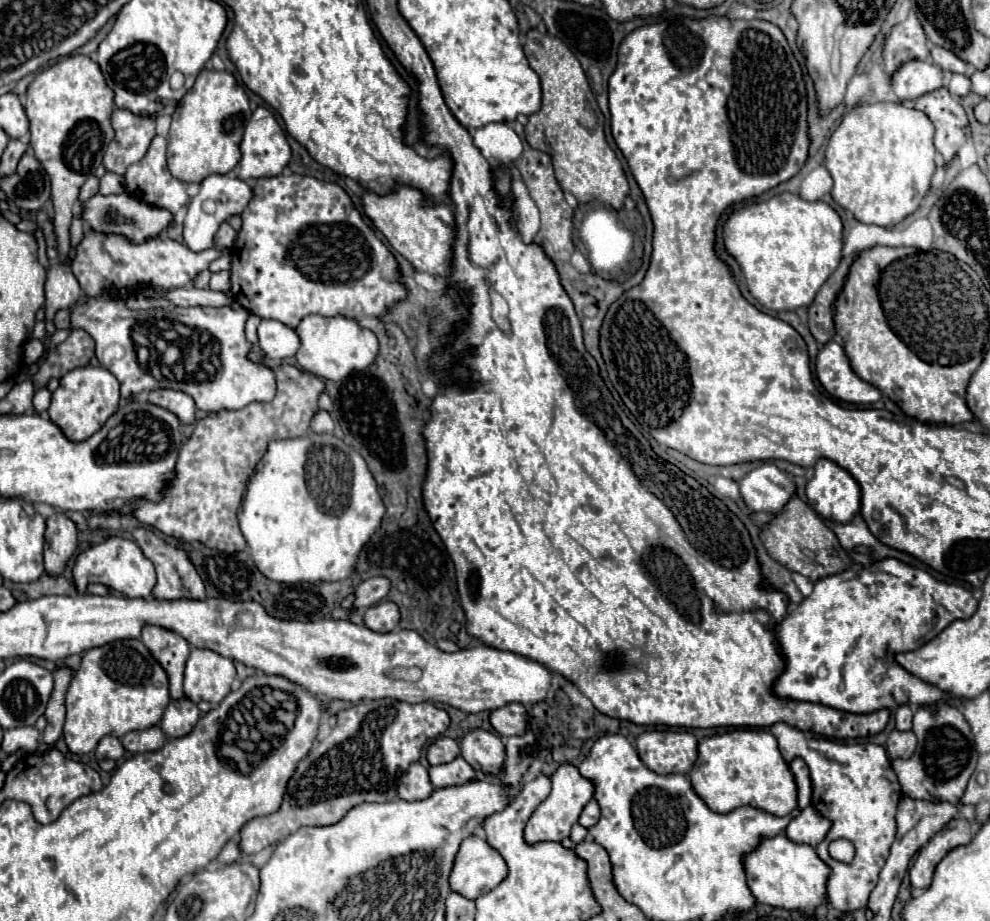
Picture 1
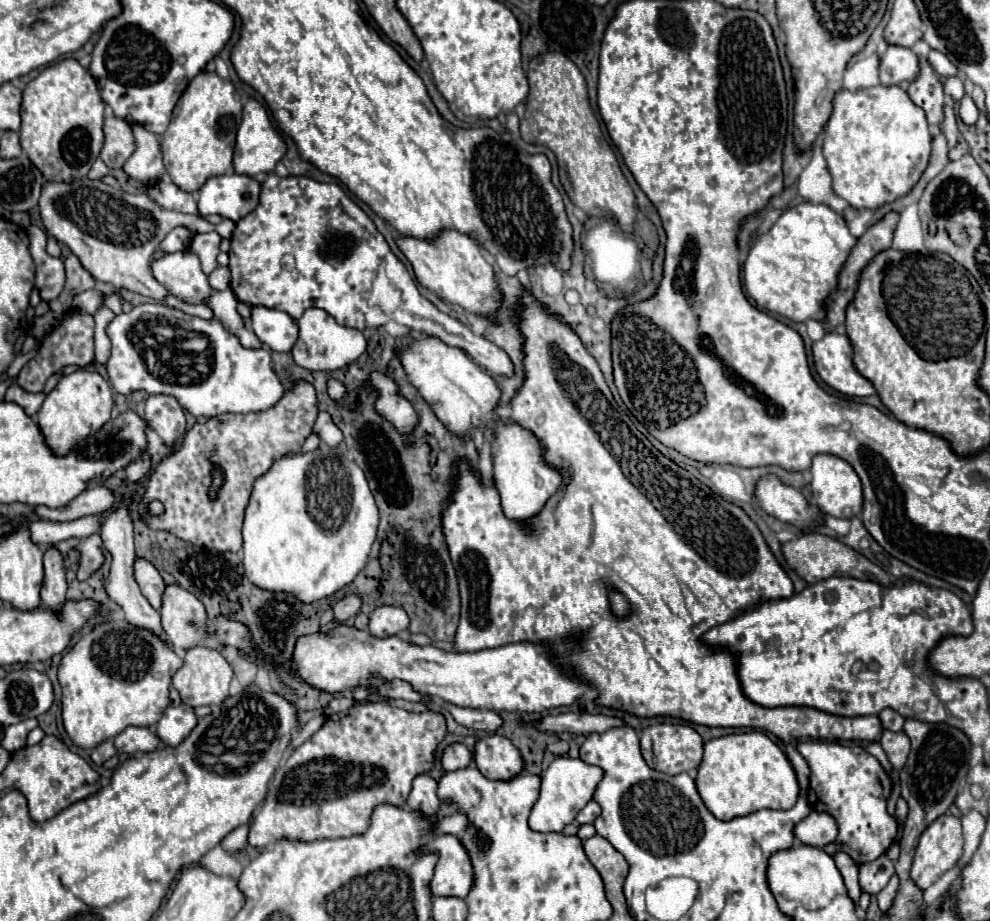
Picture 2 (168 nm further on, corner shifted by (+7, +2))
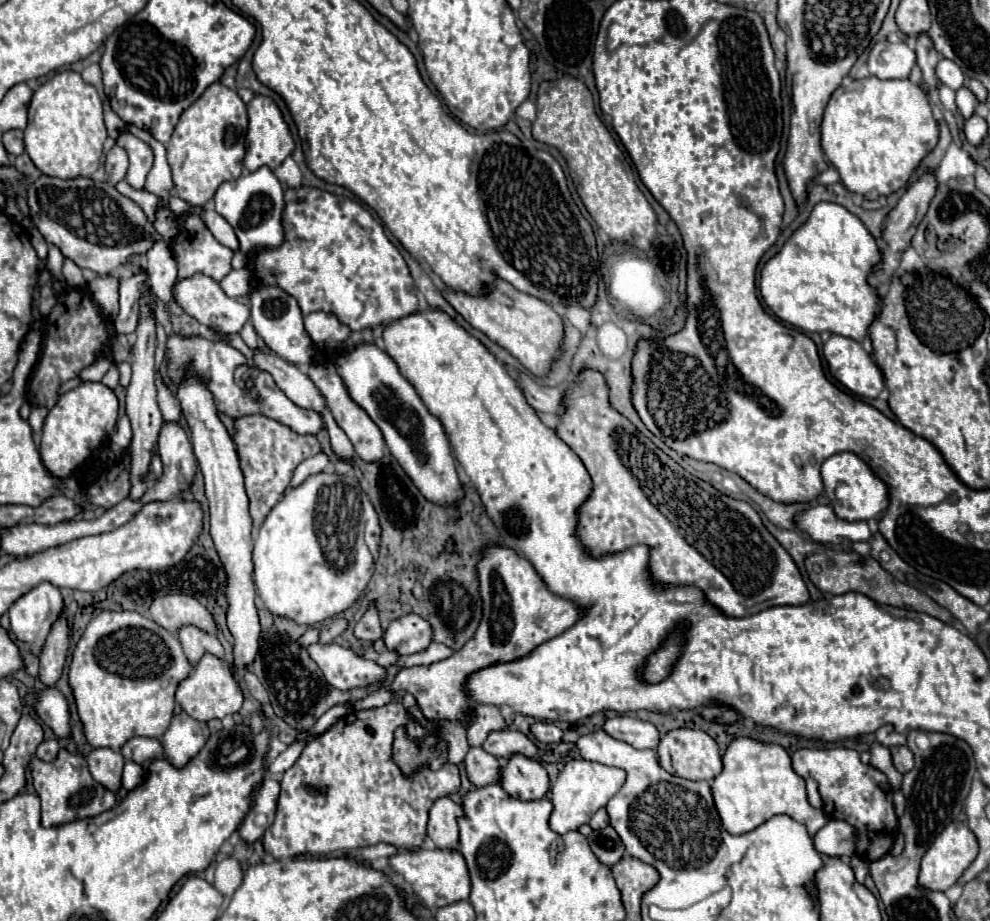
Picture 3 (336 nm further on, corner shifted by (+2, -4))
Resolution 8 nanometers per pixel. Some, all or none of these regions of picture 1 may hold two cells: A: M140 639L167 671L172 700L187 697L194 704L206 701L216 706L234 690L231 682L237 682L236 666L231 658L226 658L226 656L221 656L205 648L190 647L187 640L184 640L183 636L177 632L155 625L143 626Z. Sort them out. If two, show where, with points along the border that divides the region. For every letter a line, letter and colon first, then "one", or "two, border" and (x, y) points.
A: two, border (190, 647), (183, 671), (182, 691), (184, 696)

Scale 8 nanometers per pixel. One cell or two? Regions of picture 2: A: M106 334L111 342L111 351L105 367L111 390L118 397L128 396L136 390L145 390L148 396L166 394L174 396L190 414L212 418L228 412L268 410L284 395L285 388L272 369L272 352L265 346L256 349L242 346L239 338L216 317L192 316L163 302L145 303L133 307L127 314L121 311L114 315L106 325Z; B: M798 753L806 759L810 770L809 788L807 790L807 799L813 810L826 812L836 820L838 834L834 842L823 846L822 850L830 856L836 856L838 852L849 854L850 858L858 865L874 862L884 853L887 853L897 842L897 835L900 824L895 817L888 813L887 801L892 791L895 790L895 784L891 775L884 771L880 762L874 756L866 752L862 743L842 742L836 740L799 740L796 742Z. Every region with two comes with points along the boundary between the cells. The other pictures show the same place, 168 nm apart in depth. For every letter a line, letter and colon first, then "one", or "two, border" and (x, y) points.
A: one
B: one

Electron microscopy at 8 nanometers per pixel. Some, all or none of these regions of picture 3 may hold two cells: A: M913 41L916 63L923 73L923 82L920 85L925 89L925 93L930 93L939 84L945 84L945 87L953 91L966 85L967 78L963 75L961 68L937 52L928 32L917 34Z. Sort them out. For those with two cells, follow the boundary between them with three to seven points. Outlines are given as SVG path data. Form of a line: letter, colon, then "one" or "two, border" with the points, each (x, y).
A: two, border (942, 57), (935, 67), (935, 74), (939, 83)

